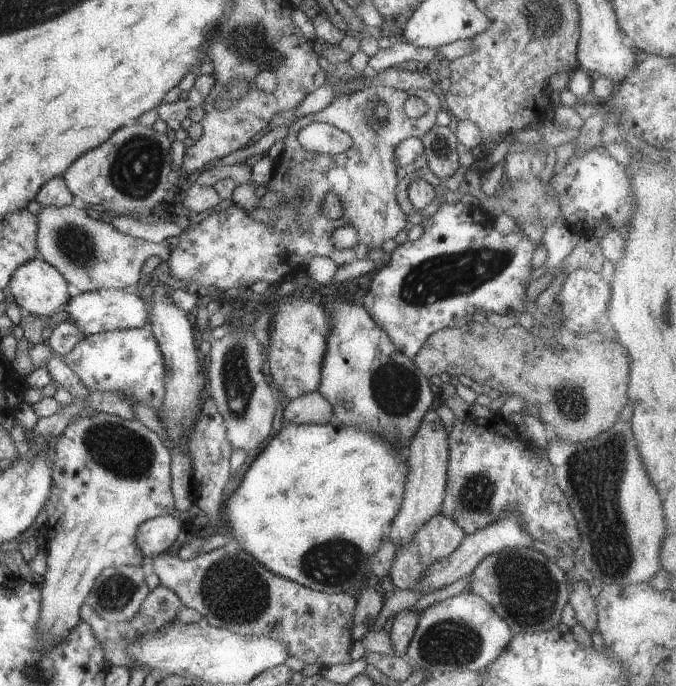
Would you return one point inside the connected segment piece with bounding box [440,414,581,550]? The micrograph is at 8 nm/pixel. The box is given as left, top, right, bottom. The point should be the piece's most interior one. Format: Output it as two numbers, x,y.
488,474

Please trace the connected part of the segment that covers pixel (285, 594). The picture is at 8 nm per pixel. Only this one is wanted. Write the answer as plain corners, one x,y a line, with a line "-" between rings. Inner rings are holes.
233,545
218,548
208,553
201,553
191,559
170,556
161,553
152,559
152,572
158,575
160,588
172,590
178,595
183,606
188,606
204,616
210,625
228,629
231,633
268,637
281,642
289,656
302,660
305,664
318,664
321,669
333,664
353,662
350,649
353,642
351,629
357,600
348,593
326,594
309,589
296,581
272,574
251,554
236,550

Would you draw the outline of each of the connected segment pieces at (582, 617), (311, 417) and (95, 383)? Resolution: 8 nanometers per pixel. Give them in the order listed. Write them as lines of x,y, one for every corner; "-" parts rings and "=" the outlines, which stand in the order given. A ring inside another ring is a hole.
574,578
574,585
569,590
569,603
572,604
577,623
588,630
590,634
597,632
597,610
595,598
589,593
590,582
578,581
=
318,391
289,400
283,410
283,423
324,424
334,420
332,405
=
140,327
86,335
64,356
64,361
70,370
77,374
83,385
91,392
119,392
127,396
133,405
139,401
150,402
160,420
165,393
166,367
163,354
152,331

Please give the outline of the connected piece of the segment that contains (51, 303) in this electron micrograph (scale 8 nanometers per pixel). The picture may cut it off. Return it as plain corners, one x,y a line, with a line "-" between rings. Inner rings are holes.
32,259
22,263
22,266
14,270
10,282
8,282
6,293
22,308
23,312
42,317
45,321
54,312
63,310
65,304
70,300
68,285
69,282
60,274
57,268
54,268
45,260

